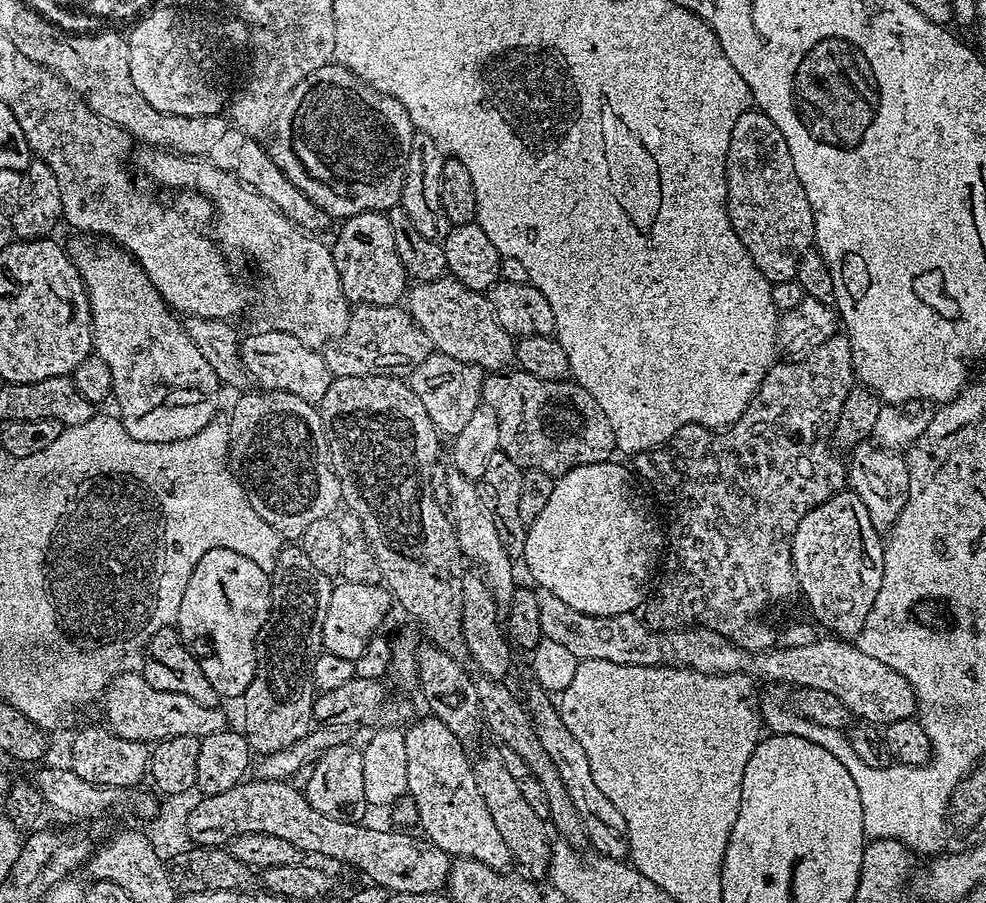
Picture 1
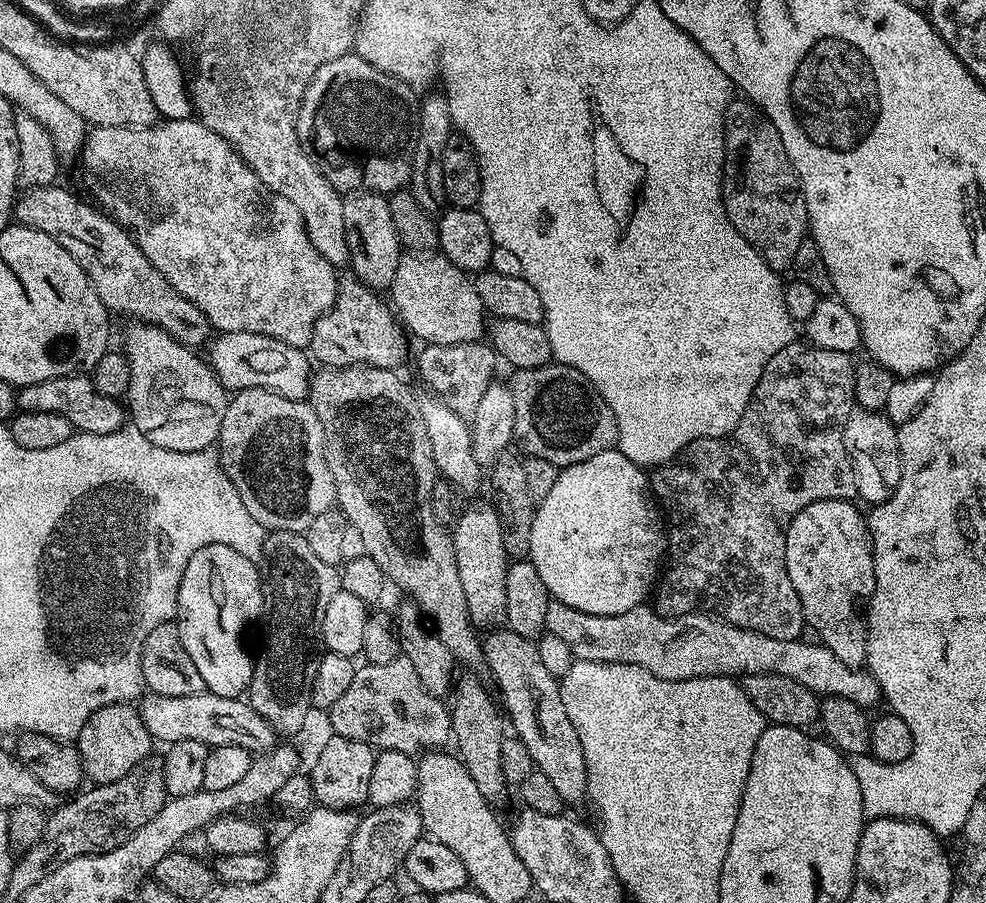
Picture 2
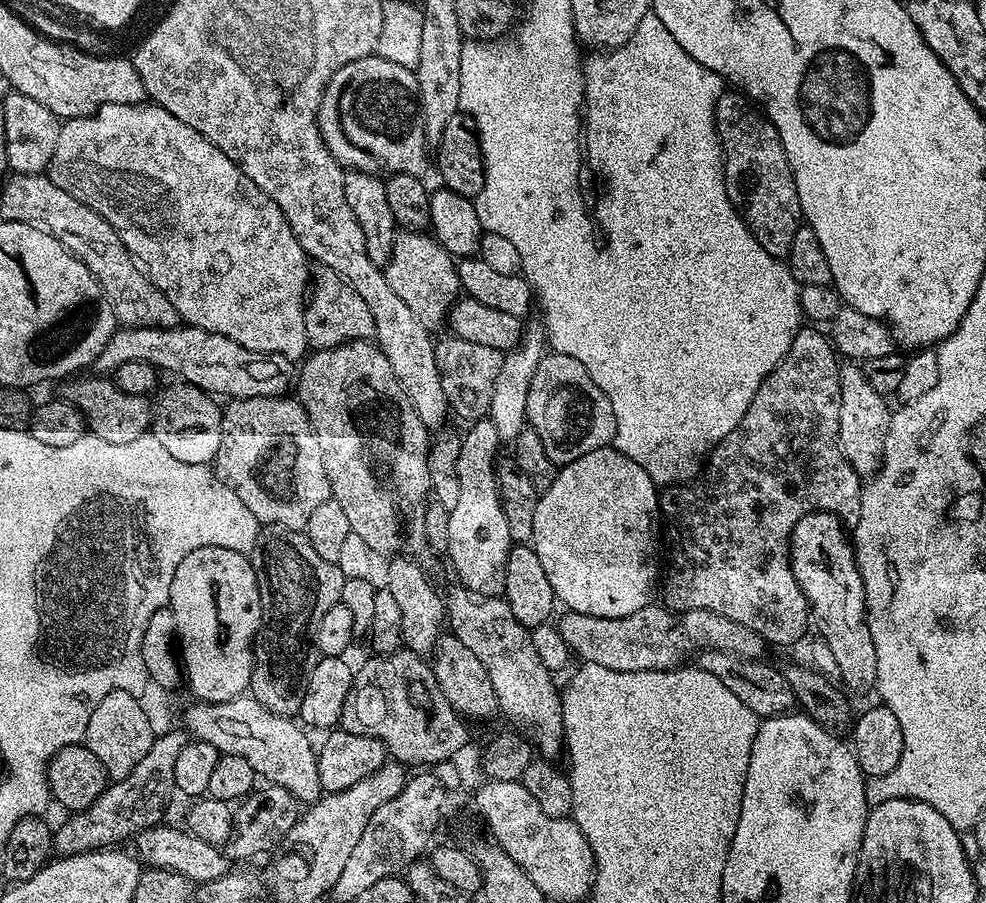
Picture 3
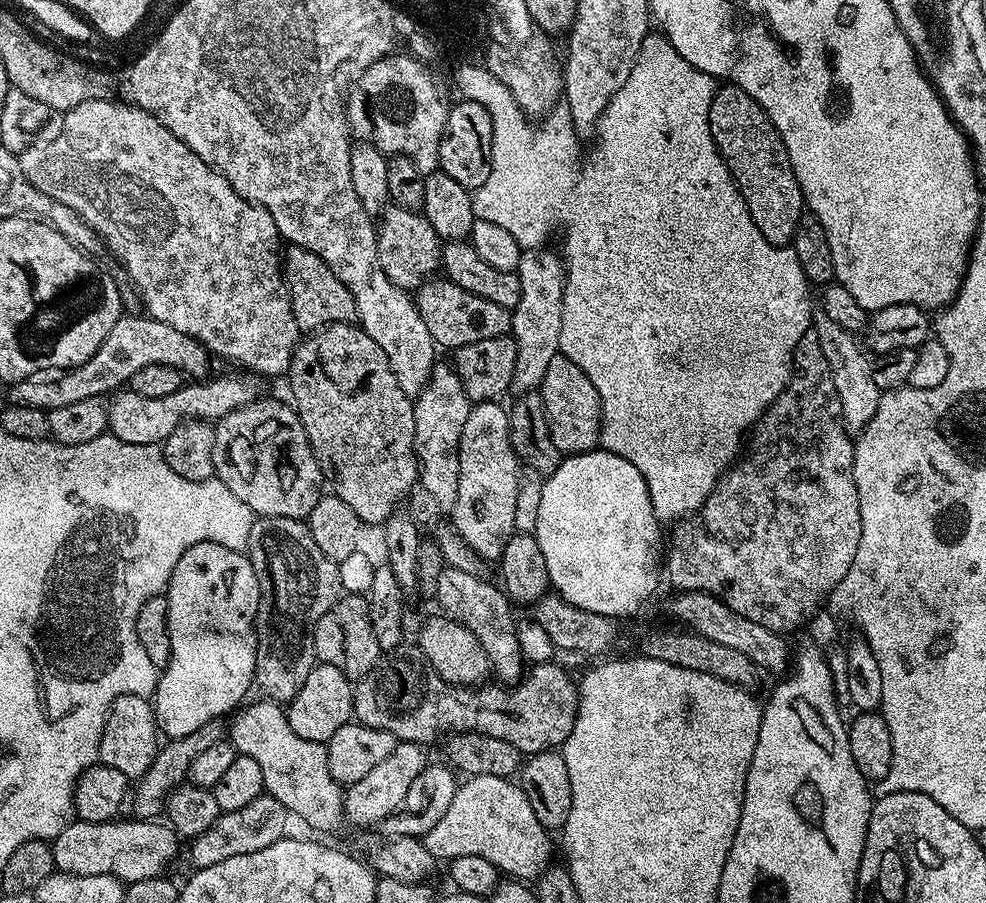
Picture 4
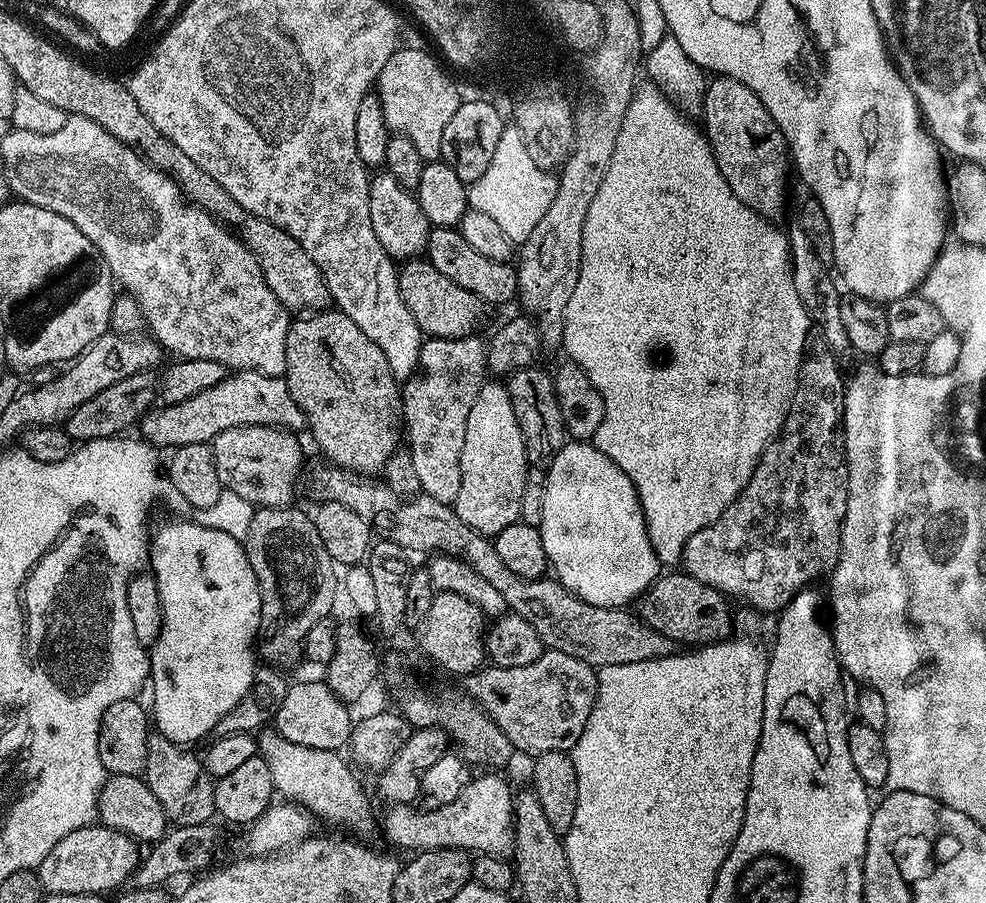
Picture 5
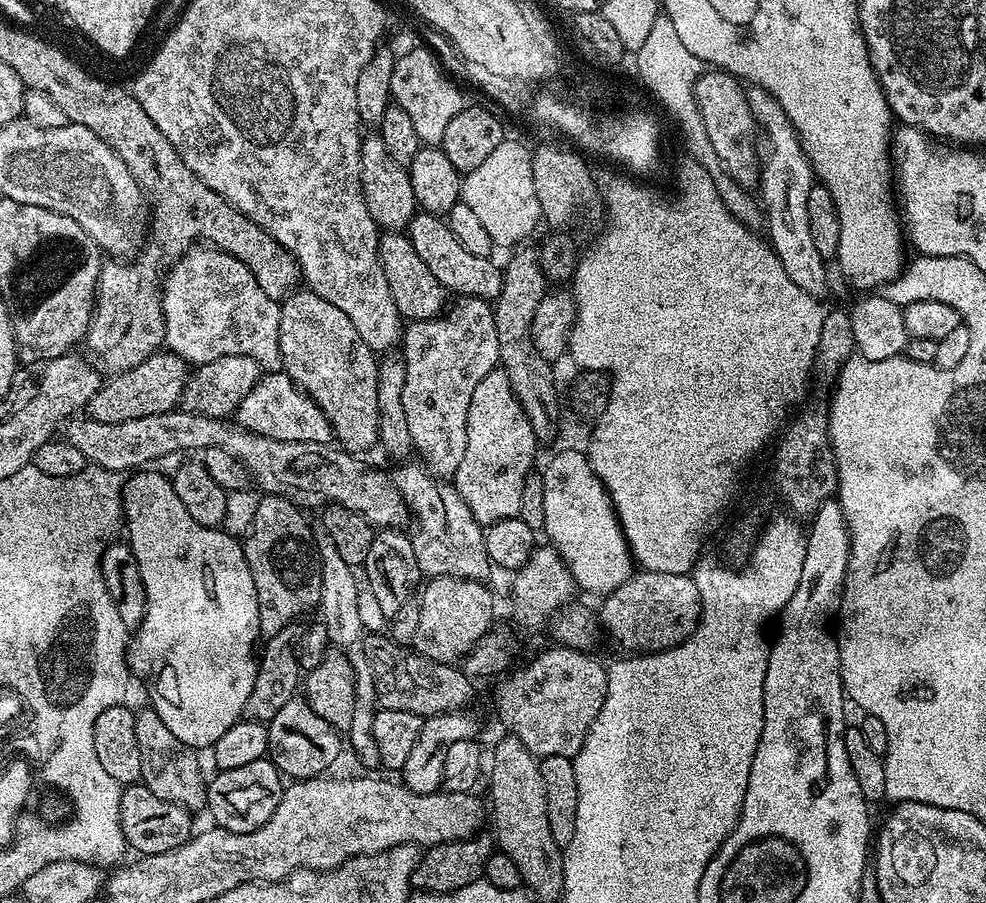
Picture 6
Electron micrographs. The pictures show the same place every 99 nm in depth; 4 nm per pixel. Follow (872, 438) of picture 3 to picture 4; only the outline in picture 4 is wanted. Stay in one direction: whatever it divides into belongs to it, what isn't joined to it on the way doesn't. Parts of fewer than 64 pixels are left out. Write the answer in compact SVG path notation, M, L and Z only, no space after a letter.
M823 314L817 315L814 320L814 331L818 334L818 343L822 346L826 366L830 366L830 378L834 378L834 390L838 390L838 398L842 402L844 427L859 430L876 417L878 402L882 395L882 389L874 386L873 361L862 344L860 349L860 344L856 341L859 339L842 326L838 326L838 322L832 321L831 318Z

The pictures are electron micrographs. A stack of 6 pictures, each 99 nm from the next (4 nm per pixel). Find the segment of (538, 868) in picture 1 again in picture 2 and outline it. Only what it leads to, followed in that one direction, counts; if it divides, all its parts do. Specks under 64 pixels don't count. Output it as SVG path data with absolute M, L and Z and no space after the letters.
M460 674L455 677L454 687L450 693L452 740L460 747L458 749L460 761L466 766L470 778L474 778L474 786L478 786L482 798L486 798L493 806L500 806L506 791L502 774L502 742L506 735L506 720L493 693L491 691L488 693L484 689L483 682L476 677L479 675L464 675L468 676Z

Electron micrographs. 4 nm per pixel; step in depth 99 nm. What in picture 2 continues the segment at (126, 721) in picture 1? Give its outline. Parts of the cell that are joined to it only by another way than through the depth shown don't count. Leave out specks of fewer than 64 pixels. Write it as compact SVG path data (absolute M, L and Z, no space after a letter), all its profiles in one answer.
M207 690L189 696L179 696L178 698L148 694L139 701L138 711L142 722L148 727L148 732L153 741L165 740L165 745L168 746L183 740L193 740L194 742L207 744L209 749L218 746L242 746L250 753L263 754L277 747L278 744L278 733L270 726L270 722L266 722L266 718L262 718L262 714L258 714L258 710L254 710L247 699L244 698L222 698L218 694Z

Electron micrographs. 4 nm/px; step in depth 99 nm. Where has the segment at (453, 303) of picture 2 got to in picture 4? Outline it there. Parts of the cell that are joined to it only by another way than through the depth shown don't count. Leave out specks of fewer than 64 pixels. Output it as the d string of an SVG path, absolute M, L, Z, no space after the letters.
M397 204L385 207L378 216L376 245L378 262L382 262L386 278L390 278L390 282L394 282L394 286L399 288L415 290L435 273L432 271L440 268L442 241L434 226L430 226L430 222L424 217L423 211L403 208Z

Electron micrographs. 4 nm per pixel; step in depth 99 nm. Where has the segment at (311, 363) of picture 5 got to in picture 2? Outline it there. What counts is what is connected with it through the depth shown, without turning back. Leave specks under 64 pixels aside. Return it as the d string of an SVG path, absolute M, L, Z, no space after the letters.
M355 364L349 368L326 368L321 367L319 371L313 375L312 387L310 389L310 403L314 411L318 414L318 422L322 422L322 434L324 435L324 453L326 454L326 462L330 466L330 474L334 474L334 486L336 487L336 504L341 512L347 518L349 525L354 530L358 530L358 534L362 534L362 546L365 553L374 558L374 562L378 562L378 566L384 571L385 577L389 581L392 580L404 592L409 592L411 603L418 605L421 613L430 625L436 637L442 642L442 646L446 646L446 650L450 650L452 657L456 659L457 665L466 667L468 670L480 670L485 667L484 648L482 645L481 635L472 623L472 619L468 616L468 607L466 606L466 594L462 594L462 581L458 578L458 562L454 558L454 546L449 529L443 524L439 524L431 509L430 494L431 488L438 479L436 471L436 463L434 462L434 454L430 454L430 438L426 438L426 422L422 422L422 414L420 413L420 405L417 397L412 397L410 389L404 385L404 380L400 377L399 371L391 368L371 368L368 364Z

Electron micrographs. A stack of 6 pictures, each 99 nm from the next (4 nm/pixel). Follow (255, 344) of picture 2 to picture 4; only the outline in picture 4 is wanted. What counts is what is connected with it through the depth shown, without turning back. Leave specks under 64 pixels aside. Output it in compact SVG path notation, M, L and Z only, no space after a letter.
M140 314L121 315L120 320L114 322L114 330L106 334L106 342L102 342L102 346L98 346L95 354L86 362L82 362L82 366L38 370L38 374L30 374L30 378L22 378L17 384L11 385L7 389L9 396L7 399L13 404L51 410L58 406L70 406L70 402L82 402L86 398L95 396L104 398L123 389L134 378L134 374L145 366L174 366L188 378L204 378L209 375L210 353L204 345L190 338L190 334L182 334L182 330L174 330L174 326L166 326L166 322L158 322L147 314L136 315Z

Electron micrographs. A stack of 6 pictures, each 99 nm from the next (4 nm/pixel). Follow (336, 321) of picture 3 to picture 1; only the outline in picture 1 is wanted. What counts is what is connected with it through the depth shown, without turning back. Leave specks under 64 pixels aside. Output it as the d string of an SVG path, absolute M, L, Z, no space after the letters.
M357 304L348 313L348 325L344 333L337 340L324 345L322 355L333 377L395 376L408 378L411 377L415 368L422 366L422 362L426 362L426 358L431 356L433 351L430 338L403 307L391 304L386 306Z

